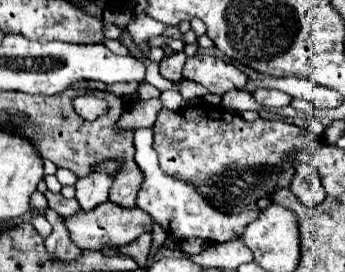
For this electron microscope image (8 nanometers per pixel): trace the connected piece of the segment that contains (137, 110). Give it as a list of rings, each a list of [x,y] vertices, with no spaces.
[[[158,99],[140,101],[120,115],[116,129],[118,131],[136,131],[136,129],[142,129],[142,127],[152,127],[160,109],[162,109],[162,105],[160,105]]]

